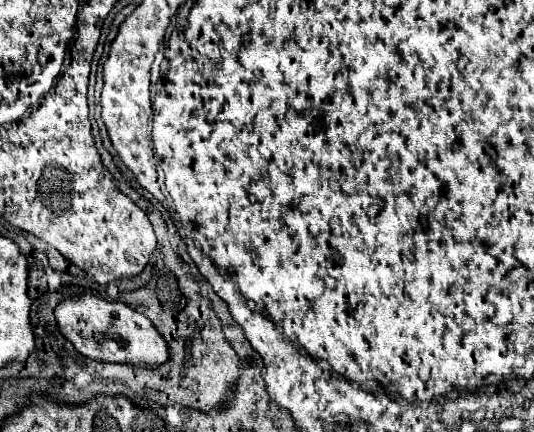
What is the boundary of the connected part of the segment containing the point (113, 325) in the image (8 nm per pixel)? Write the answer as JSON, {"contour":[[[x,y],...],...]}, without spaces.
{"contour":[[[81,293],[69,297],[55,307],[55,321],[59,333],[73,343],[73,347],[95,361],[105,363],[163,363],[167,361],[167,345],[153,327],[153,323],[121,301],[105,301],[95,295]]]}

